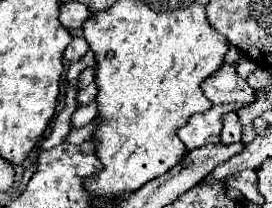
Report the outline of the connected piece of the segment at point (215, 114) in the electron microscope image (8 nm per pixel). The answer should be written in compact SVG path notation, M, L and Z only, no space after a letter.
M230 103L212 107L206 113L194 115L188 125L178 129L178 137L186 145L186 149L198 149L208 143L220 143L220 131L222 131L222 117L230 111L237 111L243 105Z

